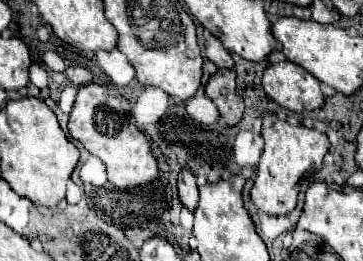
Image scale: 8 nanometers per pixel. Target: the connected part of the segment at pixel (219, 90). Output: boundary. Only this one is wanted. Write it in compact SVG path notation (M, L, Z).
M217 69L217 73L211 75L205 91L219 107L219 113L225 117L227 125L237 125L243 115L243 101L235 93L235 71Z

